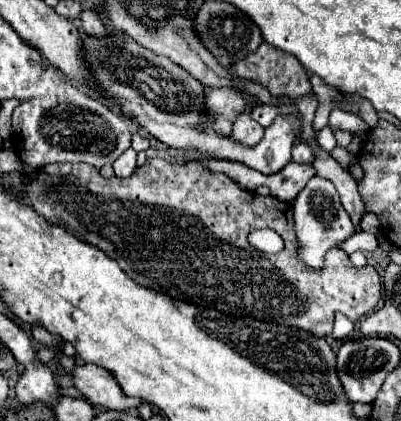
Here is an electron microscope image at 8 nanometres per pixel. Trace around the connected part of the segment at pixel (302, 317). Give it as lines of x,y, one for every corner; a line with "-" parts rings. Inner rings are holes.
149,158
143,166
137,166
133,176
129,178
109,178
105,180
99,170
91,164
47,164
43,168
39,168
39,174
31,180
31,184
27,184
21,192
23,200
33,206
39,214
45,214
47,220
51,220
53,224
61,224
65,226
69,232
77,234
77,238
101,248
105,254
109,254
111,258
115,258
119,262
119,266
139,284
143,284
145,288
151,288
151,290
157,290
157,292
165,292
173,298
179,298
179,300
185,300
185,302
191,302
191,304
197,304
197,306
207,306
207,308
217,308
225,314
239,314
239,316
251,316
251,318
259,318
259,320
269,320
269,322
283,322
287,326
295,326
295,328
303,328
303,330
311,330
313,334
319,334
319,336
331,336
331,330
333,330
333,320
335,320
335,314
345,314
349,320
359,320
361,316
373,312
373,308
377,306
377,302
381,300
381,276
377,274
377,270
373,266
361,266
361,268
355,268
349,260
349,256
341,250
341,248
335,248
331,252
327,252
327,266
325,270
311,270
307,266
303,266
303,262
299,262
297,258
297,242
295,242
295,230
293,230
293,206
289,202
281,202
273,196
259,196
255,192
249,192
249,190
243,190
239,188
229,176
225,174
219,174
219,172
211,172
207,170
207,166
201,162
201,160
189,160
189,162
167,162
163,158
-
257,228
271,228
275,230
283,242
285,242
285,248
279,252
279,254
265,254
261,250
255,250
247,236
251,230
257,230

